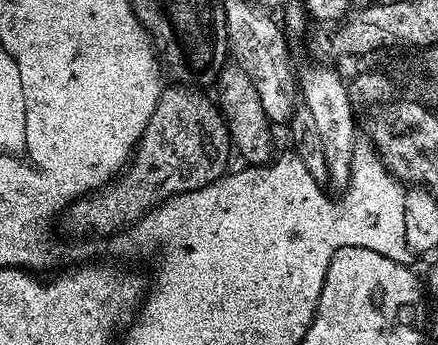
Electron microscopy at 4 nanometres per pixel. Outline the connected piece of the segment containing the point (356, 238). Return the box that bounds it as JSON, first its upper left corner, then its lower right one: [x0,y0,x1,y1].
[332,134,414,265]

